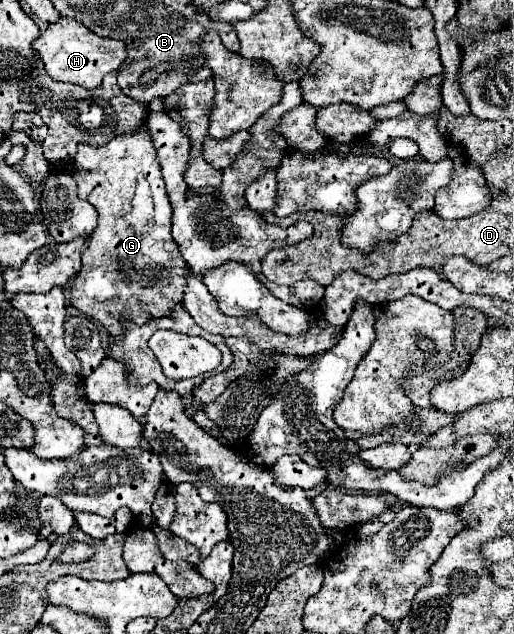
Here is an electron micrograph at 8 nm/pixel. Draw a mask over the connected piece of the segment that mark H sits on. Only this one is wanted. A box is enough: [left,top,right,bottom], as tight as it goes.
[32,17,128,89]

